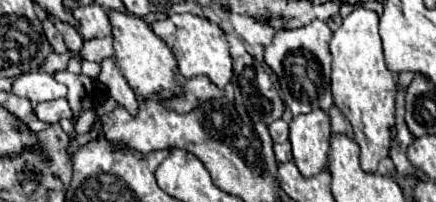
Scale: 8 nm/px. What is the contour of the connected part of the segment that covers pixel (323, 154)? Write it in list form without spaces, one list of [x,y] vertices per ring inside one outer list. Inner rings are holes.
[[[311,111],[293,117],[289,123],[289,141],[293,145],[293,163],[305,177],[319,173],[327,163],[331,137],[331,119],[325,111]]]

